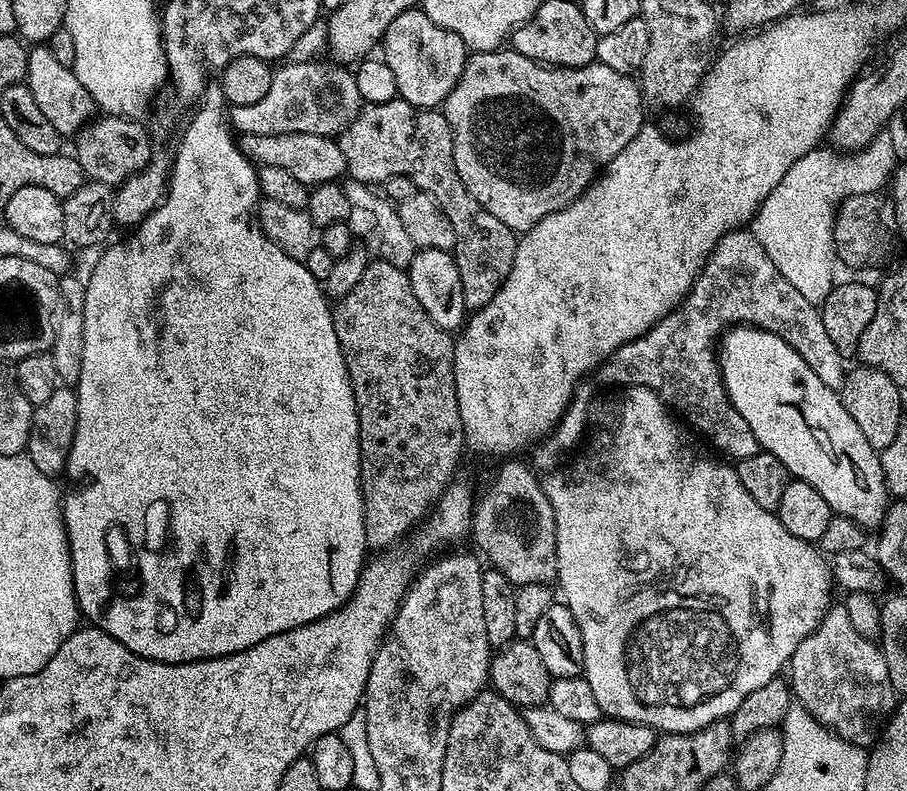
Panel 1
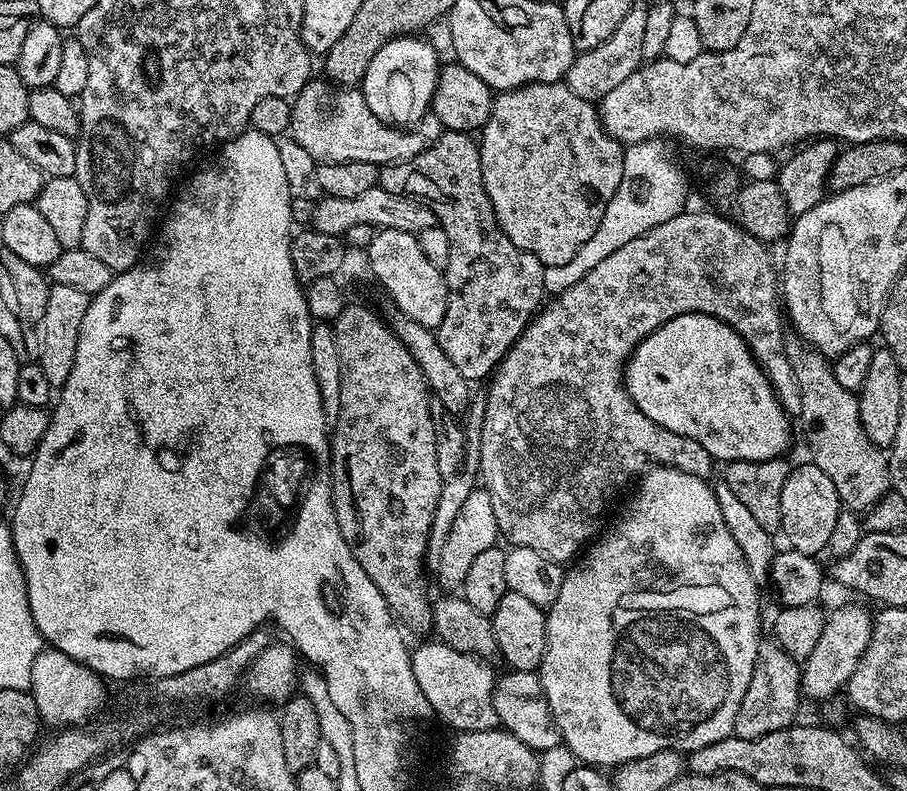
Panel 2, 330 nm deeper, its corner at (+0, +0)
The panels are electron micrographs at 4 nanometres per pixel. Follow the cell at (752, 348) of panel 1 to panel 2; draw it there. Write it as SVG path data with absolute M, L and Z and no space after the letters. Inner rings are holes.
M687 312L670 322L666 322L658 330L650 333L645 340L641 340L626 361L624 370L624 386L627 388L630 398L638 408L650 418L650 422L658 422L666 430L674 430L674 434L682 434L686 438L694 438L694 442L706 446L706 450L712 455L713 461L731 462L733 460L774 460L785 455L788 443L792 440L792 428L788 425L789 413L784 411L780 399L776 397L776 390L769 373L765 371L759 360L756 359L748 343L741 338L726 322L720 320L719 315L707 312Z

